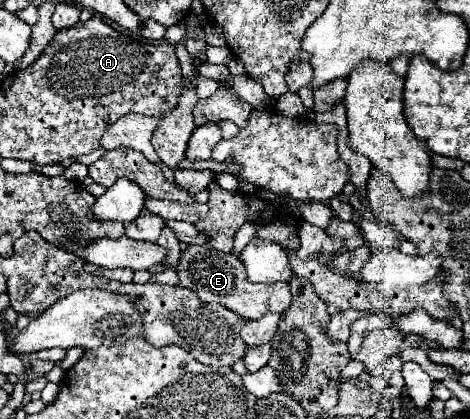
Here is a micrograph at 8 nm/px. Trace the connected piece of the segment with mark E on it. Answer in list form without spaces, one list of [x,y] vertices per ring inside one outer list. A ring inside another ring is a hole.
[[[189,245],[185,253],[181,253],[179,265],[179,285],[193,289],[197,297],[205,303],[219,303],[243,319],[261,319],[265,313],[285,313],[291,307],[291,289],[289,283],[273,283],[273,285],[257,285],[245,277],[243,263],[233,253],[221,253],[211,249],[209,245]]]

